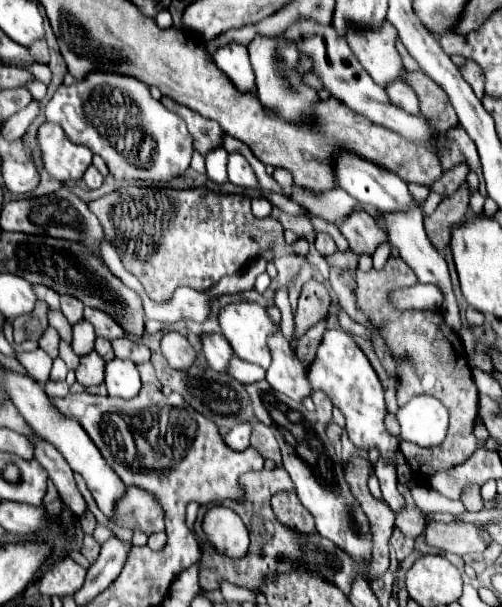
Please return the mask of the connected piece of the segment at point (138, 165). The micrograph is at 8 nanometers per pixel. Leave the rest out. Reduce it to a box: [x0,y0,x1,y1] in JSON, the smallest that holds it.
[45,71,193,181]

